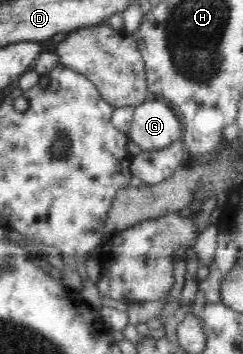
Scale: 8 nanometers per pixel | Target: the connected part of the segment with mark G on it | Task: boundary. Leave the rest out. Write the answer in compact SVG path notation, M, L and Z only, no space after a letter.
M164 99L144 101L134 108L134 117L126 133L142 150L153 150L177 142L183 135L182 125Z

